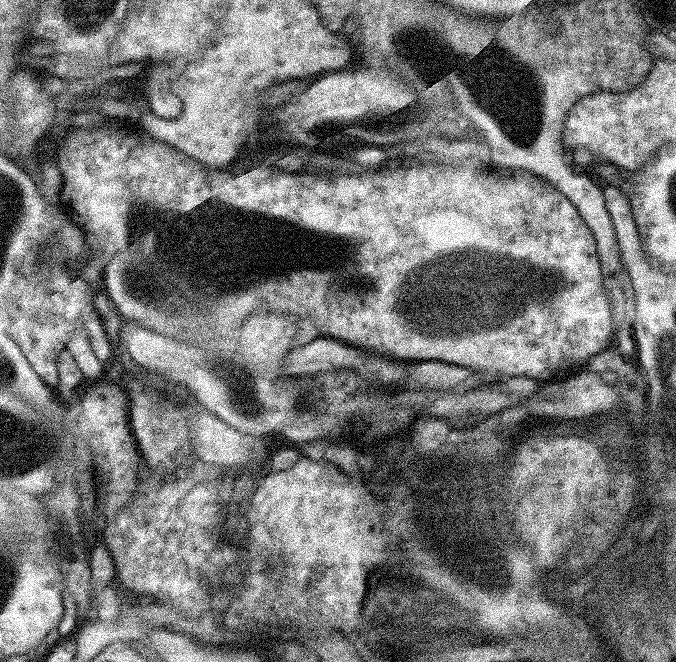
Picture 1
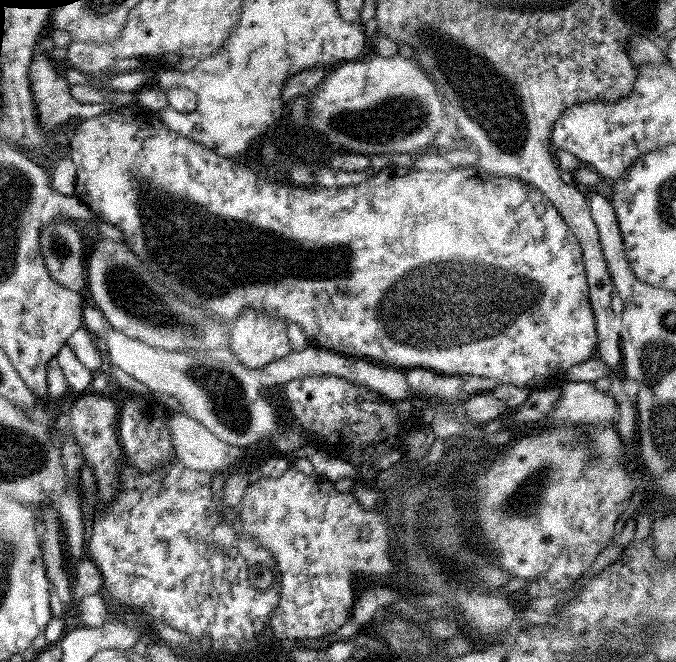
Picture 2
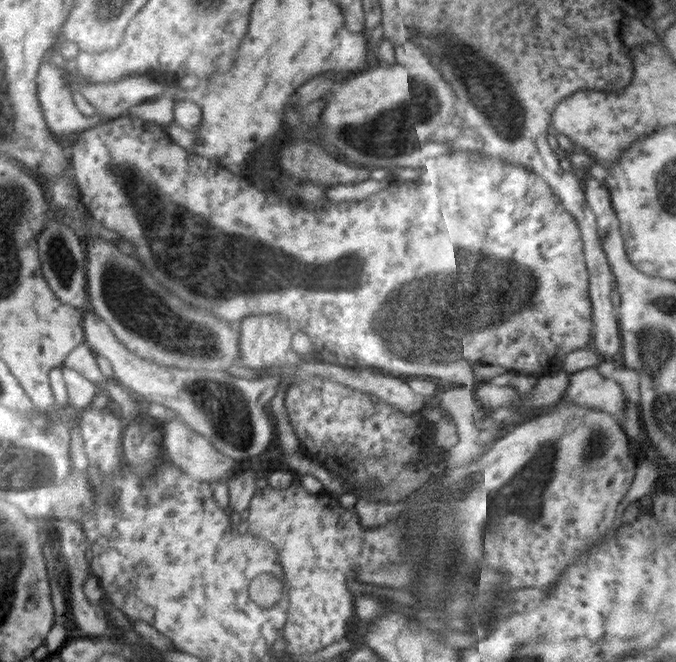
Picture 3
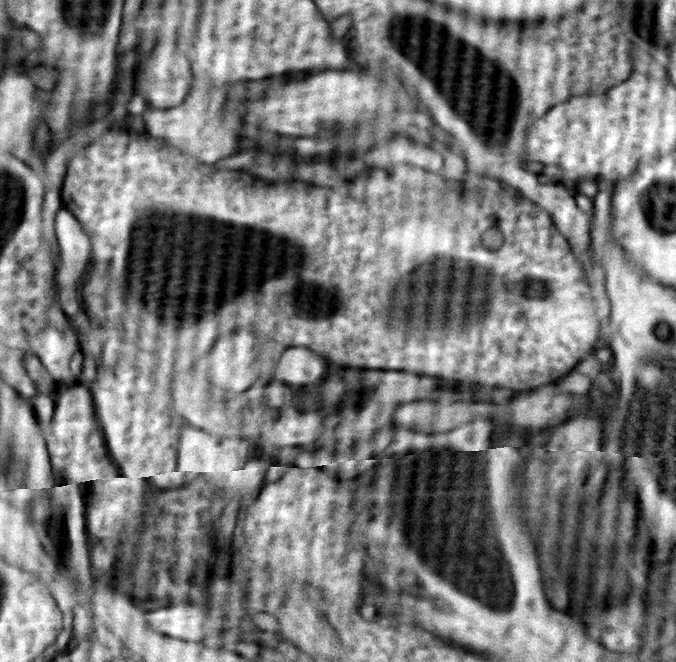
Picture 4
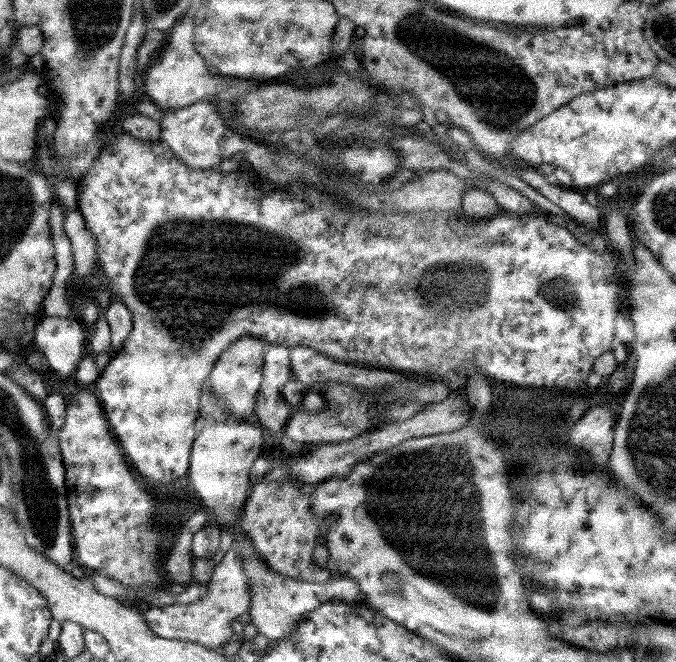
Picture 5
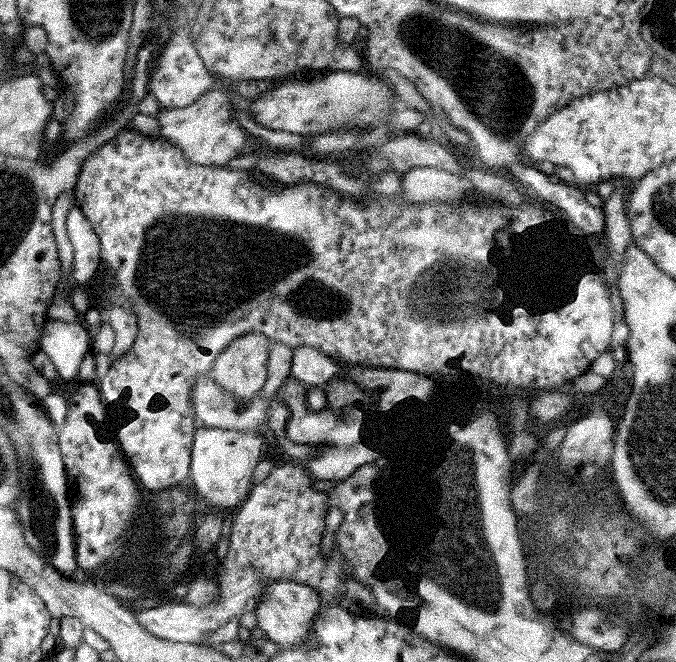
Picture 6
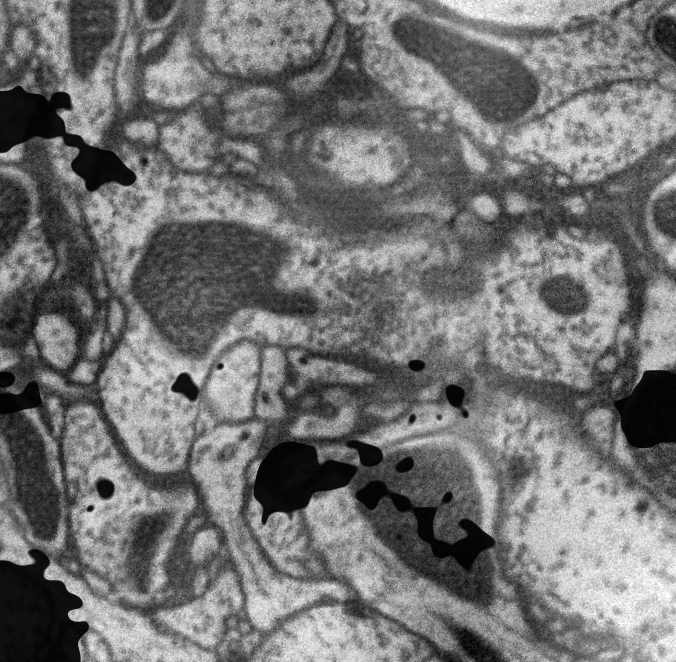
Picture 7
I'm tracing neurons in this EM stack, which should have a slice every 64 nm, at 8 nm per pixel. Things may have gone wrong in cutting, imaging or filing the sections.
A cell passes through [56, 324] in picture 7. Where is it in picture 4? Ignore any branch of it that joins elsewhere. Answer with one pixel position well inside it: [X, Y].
[53, 349]

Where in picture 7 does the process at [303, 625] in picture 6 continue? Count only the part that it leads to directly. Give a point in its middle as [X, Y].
[217, 465]

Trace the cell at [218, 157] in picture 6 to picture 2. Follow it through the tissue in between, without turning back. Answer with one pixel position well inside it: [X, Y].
[289, 22]

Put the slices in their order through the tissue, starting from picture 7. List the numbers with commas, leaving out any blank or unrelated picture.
7, 5, 6, 4, 1, 2, 3

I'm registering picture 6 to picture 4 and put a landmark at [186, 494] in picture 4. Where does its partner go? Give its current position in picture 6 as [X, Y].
[173, 495]

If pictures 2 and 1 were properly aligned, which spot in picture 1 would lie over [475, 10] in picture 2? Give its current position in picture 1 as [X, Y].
[462, 19]

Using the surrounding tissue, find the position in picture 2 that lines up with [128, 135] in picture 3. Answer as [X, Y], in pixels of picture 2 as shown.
[127, 123]

